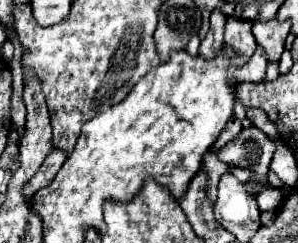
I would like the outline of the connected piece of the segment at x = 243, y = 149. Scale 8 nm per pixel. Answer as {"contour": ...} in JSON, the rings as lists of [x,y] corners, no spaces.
{"contour":[[[249,127],[243,129],[233,141],[223,145],[217,157],[227,165],[253,169],[255,171],[253,181],[267,183],[267,171],[273,153],[275,153],[275,141],[271,141],[257,127]]]}

